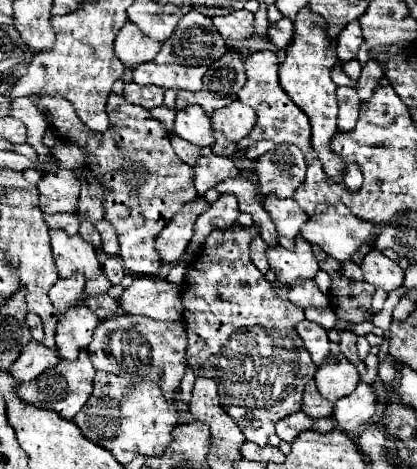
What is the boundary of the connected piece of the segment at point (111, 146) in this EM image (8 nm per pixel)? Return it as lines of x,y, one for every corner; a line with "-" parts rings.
38,94
34,104
48,116
48,124
54,126
66,142
72,142
86,152
86,166
106,190
102,198
104,218
116,230
120,242
118,256
122,258
124,268
132,274
156,276
162,266
162,260
154,250
156,236
186,202
192,202
198,196
194,188
194,170
172,150
170,132
160,120
150,116
150,110
130,106
116,94
108,96
110,128
102,134
80,124
74,106
62,96

